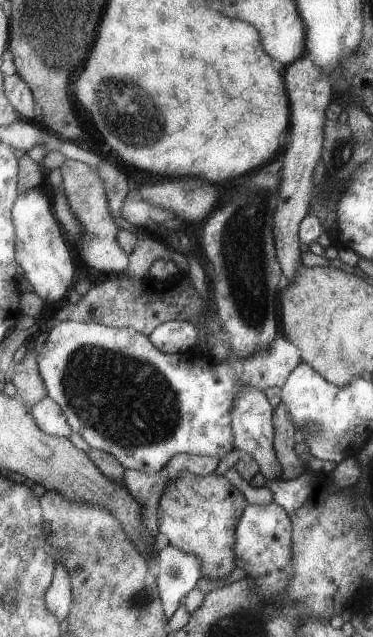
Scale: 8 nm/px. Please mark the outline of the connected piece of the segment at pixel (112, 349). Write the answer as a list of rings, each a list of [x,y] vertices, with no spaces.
[[[71,320],[57,323],[49,331],[49,336],[43,346],[37,348],[36,352],[38,370],[45,384],[47,396],[61,406],[72,431],[78,433],[89,444],[90,448],[104,451],[116,457],[117,461],[125,467],[125,470],[137,470],[147,474],[162,470],[175,456],[181,453],[193,456],[217,457],[221,461],[229,458],[236,449],[236,438],[231,429],[231,412],[239,397],[239,389],[243,389],[243,385],[251,385],[259,391],[265,391],[271,387],[282,388],[286,381],[290,379],[291,372],[302,363],[301,350],[283,334],[275,337],[271,345],[267,345],[267,348],[261,349],[255,355],[248,357],[233,355],[225,361],[216,361],[210,355],[201,354],[198,351],[167,354],[165,351],[160,350],[146,334],[139,333],[138,330],[133,328],[115,328],[114,326]]]

